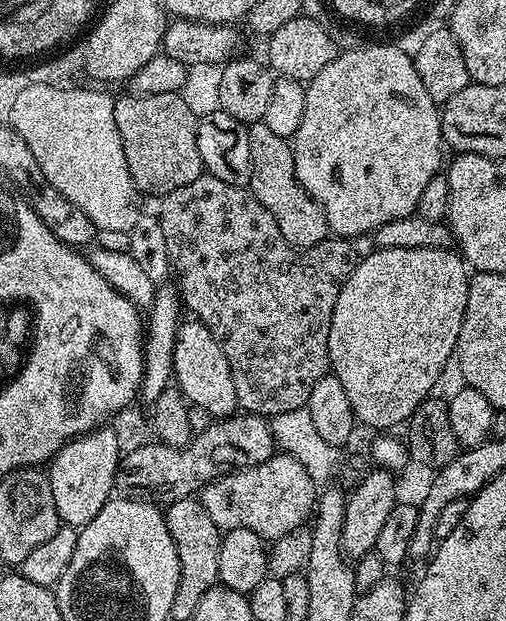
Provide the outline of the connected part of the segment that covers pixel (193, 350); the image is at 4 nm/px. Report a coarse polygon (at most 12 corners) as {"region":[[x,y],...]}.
{"region":[[202,321],[176,335],[173,384],[211,418],[240,406],[228,355]]}

